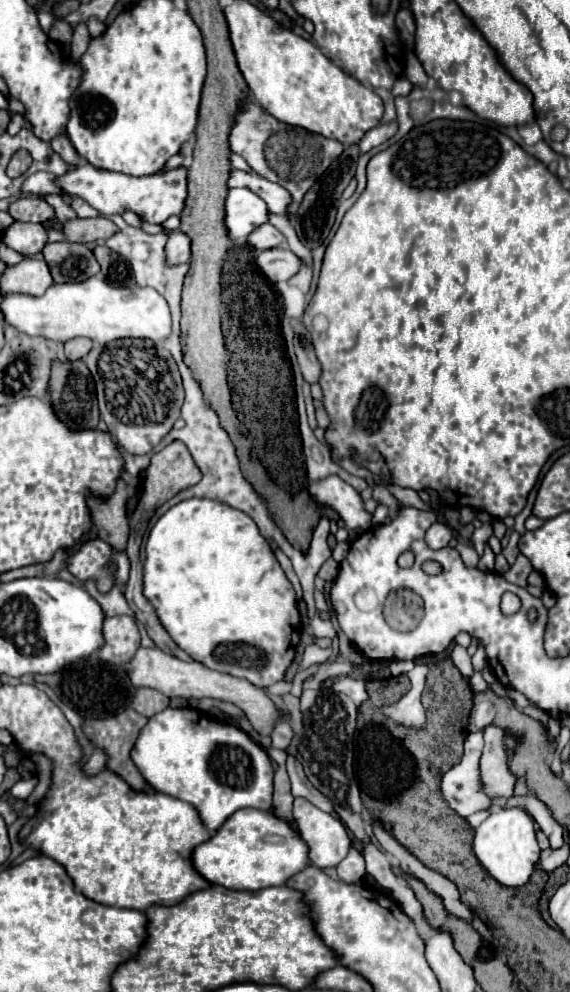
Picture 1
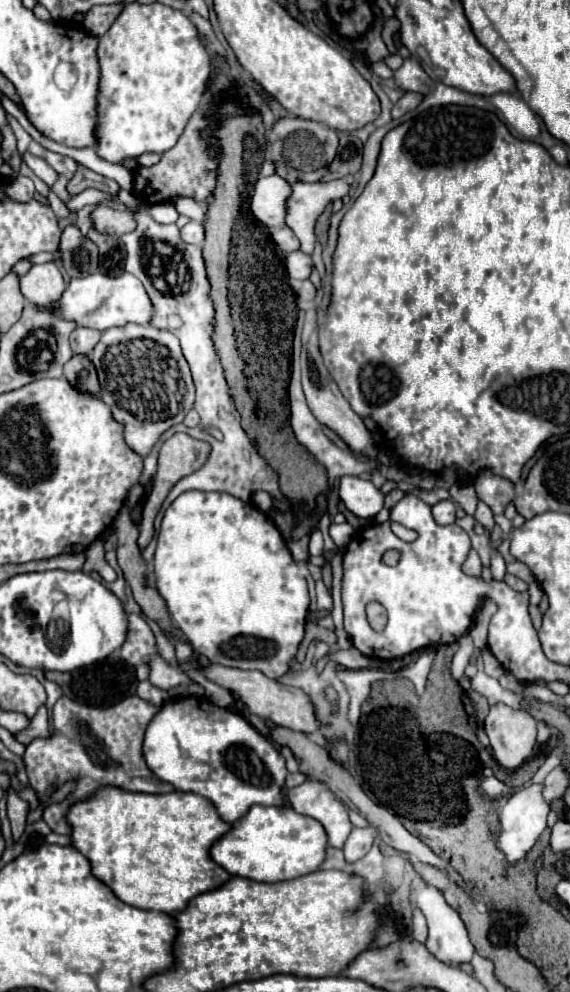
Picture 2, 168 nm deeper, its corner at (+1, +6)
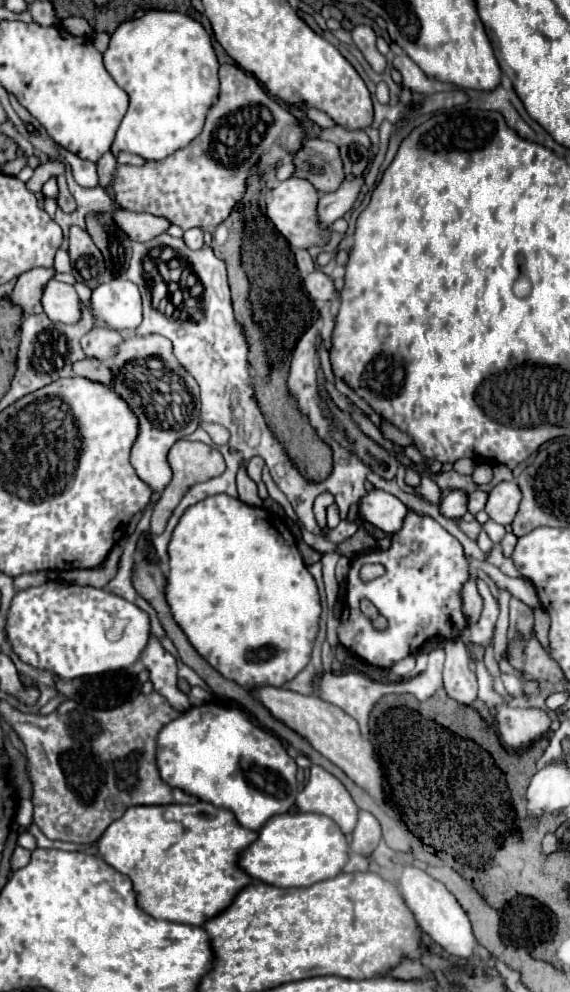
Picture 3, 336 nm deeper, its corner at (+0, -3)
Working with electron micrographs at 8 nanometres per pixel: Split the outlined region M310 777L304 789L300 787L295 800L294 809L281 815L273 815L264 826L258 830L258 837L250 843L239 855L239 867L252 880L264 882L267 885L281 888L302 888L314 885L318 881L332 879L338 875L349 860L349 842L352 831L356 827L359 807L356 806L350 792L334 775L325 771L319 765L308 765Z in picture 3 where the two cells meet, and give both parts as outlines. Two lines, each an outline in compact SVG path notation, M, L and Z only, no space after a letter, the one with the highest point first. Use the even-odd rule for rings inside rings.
M308 765L310 777L304 789L300 787L295 800L296 812L324 815L338 825L346 838L350 838L356 827L359 807L350 792L334 775L319 765Z
M316 813L273 815L257 831L258 837L239 855L239 867L252 880L281 888L302 888L338 875L349 860L348 838L334 820Z

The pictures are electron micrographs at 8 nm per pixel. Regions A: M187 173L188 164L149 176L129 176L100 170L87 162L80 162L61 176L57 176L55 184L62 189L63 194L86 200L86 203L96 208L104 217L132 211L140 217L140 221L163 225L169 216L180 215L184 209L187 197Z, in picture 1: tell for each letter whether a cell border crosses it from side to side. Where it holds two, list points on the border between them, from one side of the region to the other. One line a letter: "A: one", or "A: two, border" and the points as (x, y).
A: one

